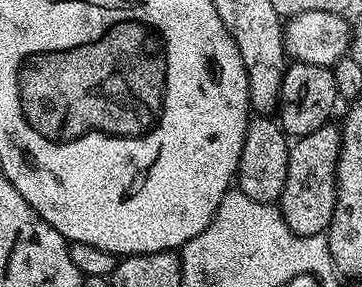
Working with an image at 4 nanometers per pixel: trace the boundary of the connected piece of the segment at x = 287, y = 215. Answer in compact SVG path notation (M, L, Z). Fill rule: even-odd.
M338 124L322 125L317 131L298 138L287 151L287 174L277 208L284 225L297 235L318 237L326 234L335 210L335 164L339 158Z

